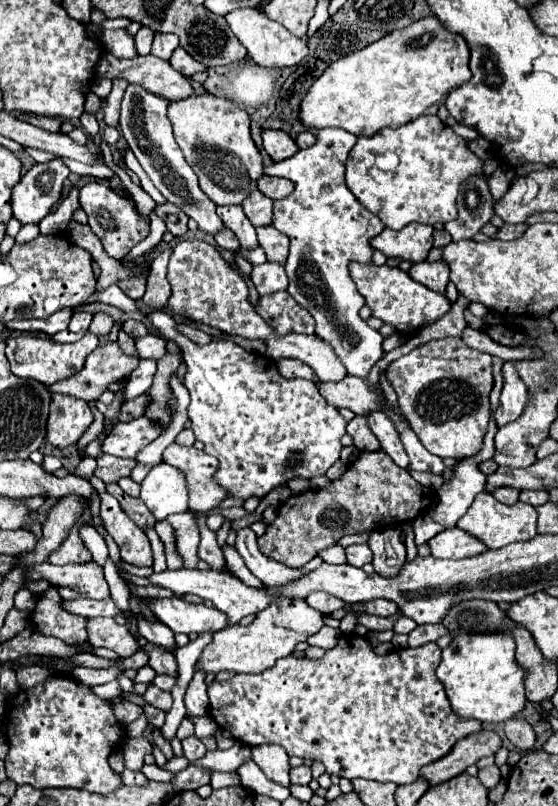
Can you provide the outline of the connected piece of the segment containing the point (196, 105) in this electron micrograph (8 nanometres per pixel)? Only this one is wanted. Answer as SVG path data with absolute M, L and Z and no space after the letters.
M201 94L171 102L167 114L185 160L193 166L203 192L215 204L241 204L245 196L257 190L257 180L263 176L265 166L249 134L249 114L243 108L229 100Z

